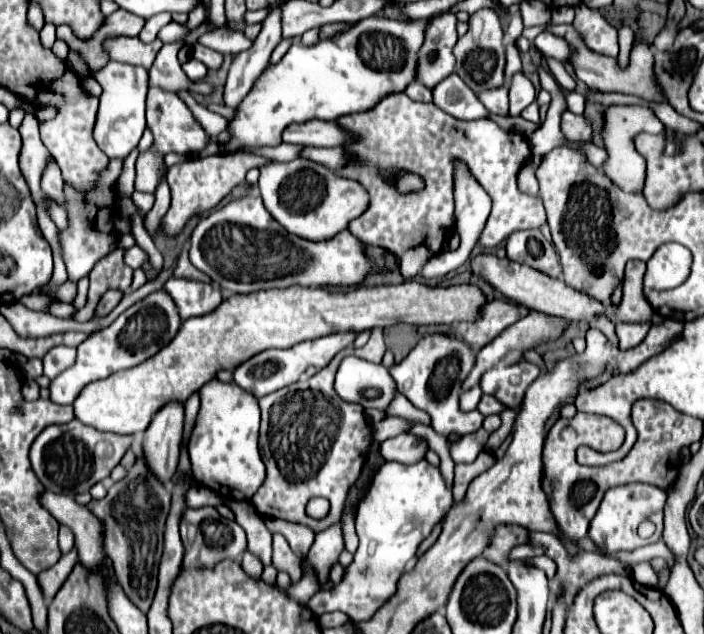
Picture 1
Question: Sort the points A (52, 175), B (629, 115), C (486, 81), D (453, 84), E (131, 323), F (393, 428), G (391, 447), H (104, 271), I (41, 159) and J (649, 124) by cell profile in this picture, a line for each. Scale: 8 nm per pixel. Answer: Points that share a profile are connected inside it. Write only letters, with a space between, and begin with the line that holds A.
A
B J
C
D
E
F
G
H
I

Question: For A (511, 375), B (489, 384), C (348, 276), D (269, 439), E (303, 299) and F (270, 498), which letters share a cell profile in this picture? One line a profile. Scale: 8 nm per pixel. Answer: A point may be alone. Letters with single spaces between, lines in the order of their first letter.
A B
C
D F
E

